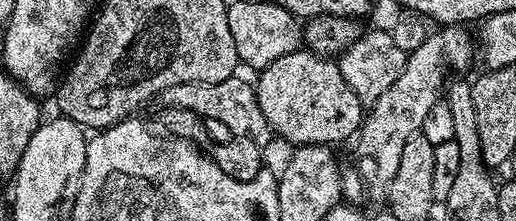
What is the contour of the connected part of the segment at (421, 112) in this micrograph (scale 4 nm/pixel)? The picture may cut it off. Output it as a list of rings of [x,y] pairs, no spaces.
[[[444,25],[433,30],[418,49],[407,54],[408,60],[402,73],[398,73],[398,81],[394,81],[365,114],[355,140],[357,159],[354,166],[366,180],[371,194],[373,191],[383,196],[387,192],[390,181],[394,181],[394,173],[398,173],[398,160],[406,141],[419,132],[422,121],[426,121],[426,113],[441,102],[446,88],[444,70],[453,67],[456,73],[464,73],[462,71],[471,65],[472,59],[474,63],[474,39],[464,31],[467,30],[460,25]]]

